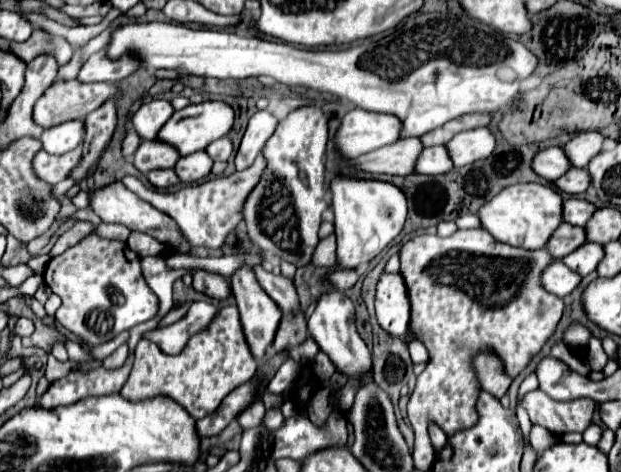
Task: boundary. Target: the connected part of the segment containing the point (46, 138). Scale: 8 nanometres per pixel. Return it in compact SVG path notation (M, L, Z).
M67 121L45 129L41 135L43 149L51 155L63 155L77 149L83 141L83 121Z

